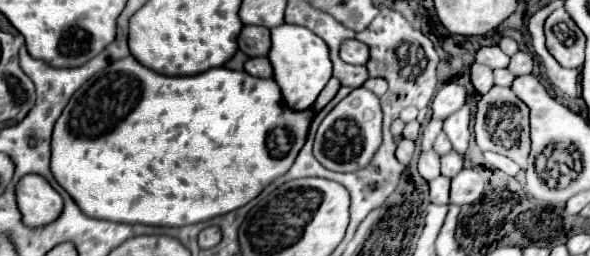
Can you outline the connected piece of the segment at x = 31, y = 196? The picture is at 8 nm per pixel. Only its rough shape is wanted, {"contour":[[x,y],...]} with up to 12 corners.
{"contour":[[39,174],[17,184],[27,228],[43,228],[63,212],[63,200]]}

